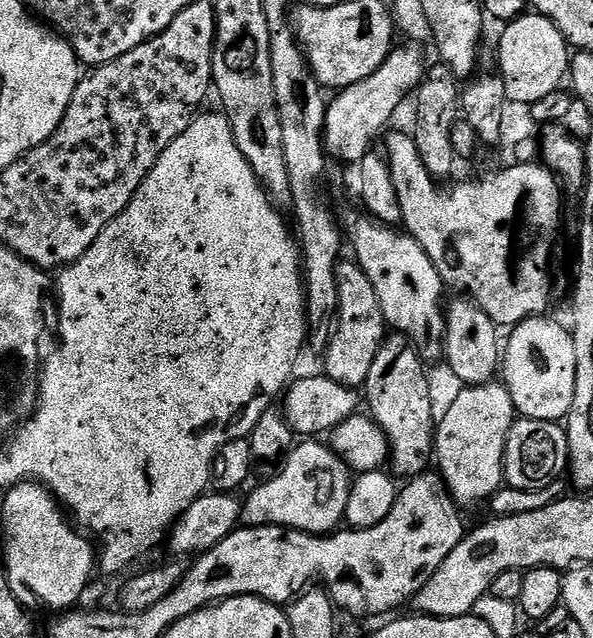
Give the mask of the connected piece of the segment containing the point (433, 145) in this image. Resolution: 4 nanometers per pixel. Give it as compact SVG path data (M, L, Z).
M436 66L428 68L424 83L415 92L417 120L413 123L411 134L423 165L427 165L427 173L431 173L438 181L444 181L459 164L451 143L453 126L459 120L459 80L449 67Z

